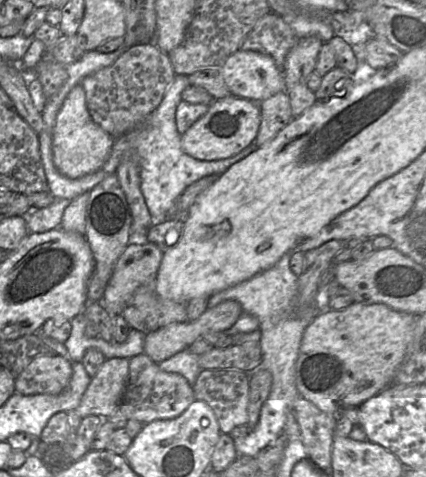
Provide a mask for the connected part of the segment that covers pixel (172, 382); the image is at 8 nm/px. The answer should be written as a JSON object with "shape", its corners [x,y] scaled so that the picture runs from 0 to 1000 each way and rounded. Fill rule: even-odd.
{"shape":[[[333,740],[303,753],[303,792],[279,847],[279,857],[300,878],[336,889],[362,881],[406,878],[425,870],[458,839],[441,797],[415,782],[376,774],[371,761]]]}

